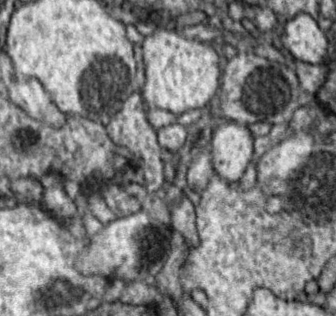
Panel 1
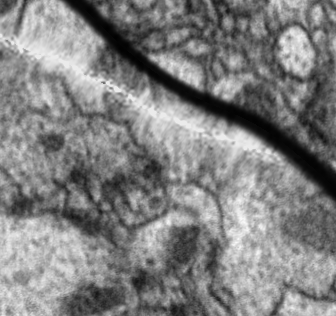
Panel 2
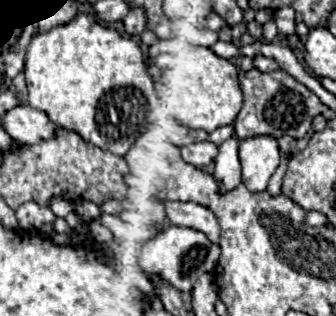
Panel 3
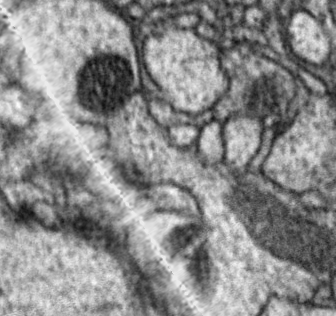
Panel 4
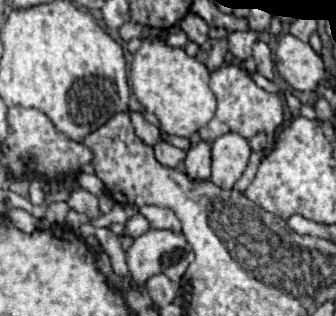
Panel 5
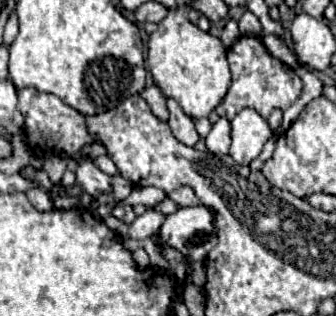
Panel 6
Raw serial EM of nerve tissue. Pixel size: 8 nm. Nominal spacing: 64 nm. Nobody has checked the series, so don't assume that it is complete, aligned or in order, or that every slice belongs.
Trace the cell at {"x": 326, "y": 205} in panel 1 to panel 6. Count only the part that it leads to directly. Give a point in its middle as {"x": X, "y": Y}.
{"x": 322, "y": 153}

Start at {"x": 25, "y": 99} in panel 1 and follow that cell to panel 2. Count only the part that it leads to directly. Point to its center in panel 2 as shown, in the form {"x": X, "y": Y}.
{"x": 48, "y": 95}

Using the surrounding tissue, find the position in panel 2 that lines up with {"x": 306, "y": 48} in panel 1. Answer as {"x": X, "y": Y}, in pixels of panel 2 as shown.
{"x": 296, "y": 62}

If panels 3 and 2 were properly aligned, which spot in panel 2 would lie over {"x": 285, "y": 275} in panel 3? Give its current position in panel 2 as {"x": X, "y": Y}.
{"x": 285, "y": 253}

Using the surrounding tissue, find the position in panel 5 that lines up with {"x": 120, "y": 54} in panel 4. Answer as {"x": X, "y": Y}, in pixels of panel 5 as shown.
{"x": 108, "y": 75}

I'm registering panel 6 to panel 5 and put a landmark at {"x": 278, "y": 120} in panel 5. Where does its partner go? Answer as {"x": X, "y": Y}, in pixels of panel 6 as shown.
{"x": 294, "y": 100}

